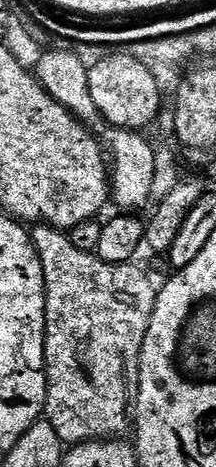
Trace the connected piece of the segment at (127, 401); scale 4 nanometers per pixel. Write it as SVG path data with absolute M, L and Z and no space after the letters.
M38 224L31 233L33 246L43 263L43 279L45 280L45 378L47 379L47 399L44 416L49 425L55 427L55 435L66 446L82 445L84 441L104 441L122 436L125 428L131 425L131 410L134 408L139 391L139 363L143 351L143 339L147 335L147 327L151 323L151 315L155 311L158 286L137 266L137 263L112 265L97 257L96 252L79 251L75 243L71 243L68 232L54 229L52 225Z

